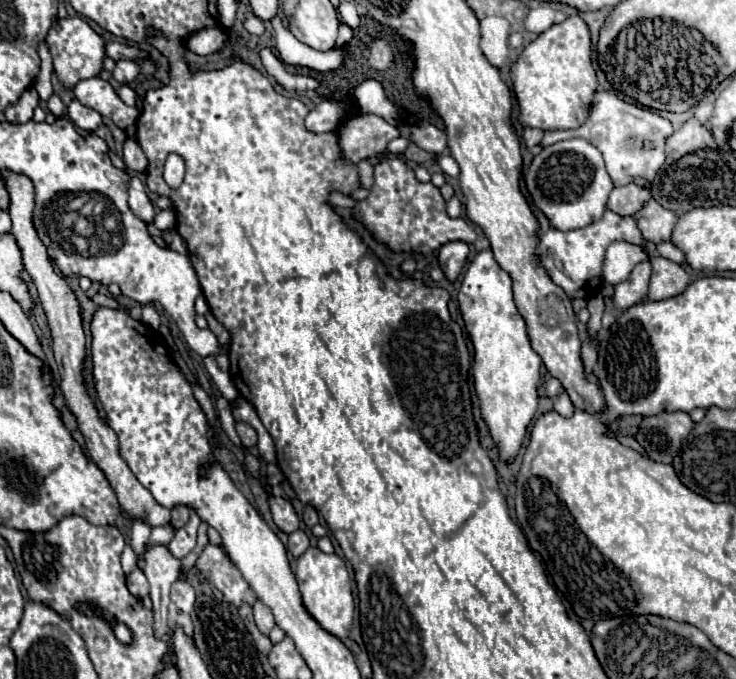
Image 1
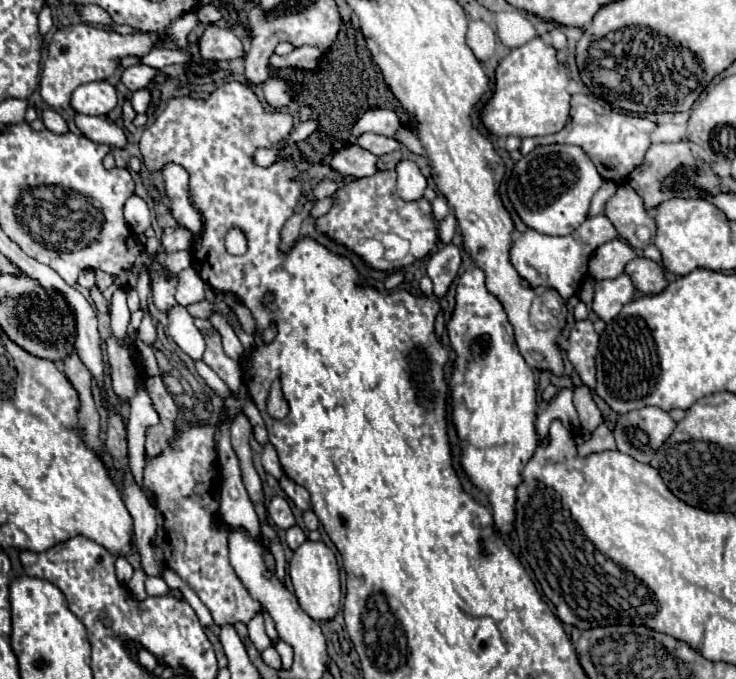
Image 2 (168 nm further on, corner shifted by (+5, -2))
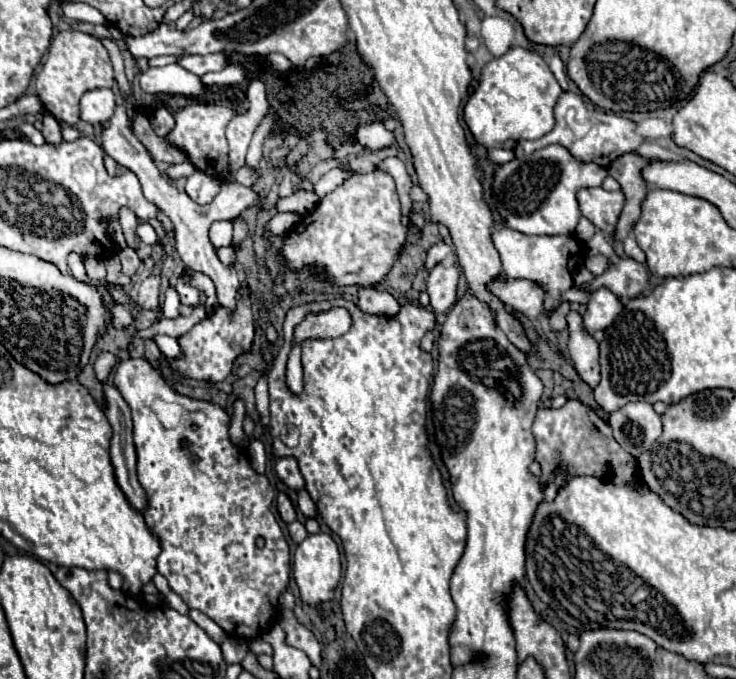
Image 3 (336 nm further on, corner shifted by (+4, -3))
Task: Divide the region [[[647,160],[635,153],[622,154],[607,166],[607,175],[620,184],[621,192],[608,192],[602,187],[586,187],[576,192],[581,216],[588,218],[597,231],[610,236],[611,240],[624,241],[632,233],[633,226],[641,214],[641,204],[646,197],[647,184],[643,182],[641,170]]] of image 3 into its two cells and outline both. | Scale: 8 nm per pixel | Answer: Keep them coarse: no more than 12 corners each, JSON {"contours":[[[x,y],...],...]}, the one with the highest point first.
{"contours":[[[622,154],[607,166],[620,184],[623,207],[610,235],[624,241],[641,214],[647,160]],[[576,192],[581,216],[612,235],[623,192]]]}

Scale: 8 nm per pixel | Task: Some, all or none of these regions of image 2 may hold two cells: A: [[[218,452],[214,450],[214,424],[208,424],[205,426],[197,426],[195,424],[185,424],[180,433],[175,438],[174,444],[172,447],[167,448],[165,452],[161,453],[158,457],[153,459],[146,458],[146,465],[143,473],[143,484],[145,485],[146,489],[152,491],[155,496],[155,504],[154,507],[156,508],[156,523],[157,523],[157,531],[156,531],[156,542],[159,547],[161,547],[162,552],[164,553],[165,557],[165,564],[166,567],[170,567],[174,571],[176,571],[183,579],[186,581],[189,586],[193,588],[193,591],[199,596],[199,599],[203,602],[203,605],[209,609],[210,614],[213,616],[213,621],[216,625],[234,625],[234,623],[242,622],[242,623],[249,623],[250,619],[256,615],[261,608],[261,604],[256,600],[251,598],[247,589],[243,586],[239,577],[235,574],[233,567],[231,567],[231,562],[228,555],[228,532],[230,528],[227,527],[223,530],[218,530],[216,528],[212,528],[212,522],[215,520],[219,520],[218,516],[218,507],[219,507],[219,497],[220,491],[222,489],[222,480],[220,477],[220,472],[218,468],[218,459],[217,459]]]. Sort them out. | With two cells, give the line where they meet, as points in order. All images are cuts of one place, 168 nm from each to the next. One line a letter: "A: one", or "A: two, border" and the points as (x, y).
A: one

